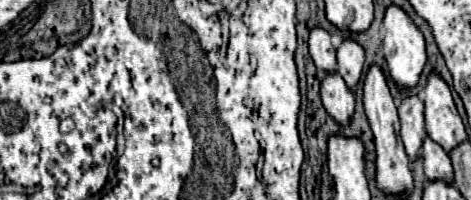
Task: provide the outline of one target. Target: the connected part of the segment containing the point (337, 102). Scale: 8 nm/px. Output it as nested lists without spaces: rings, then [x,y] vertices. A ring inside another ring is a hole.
[[[328,74],[322,80],[322,104],[326,112],[340,124],[348,126],[354,114],[354,94],[346,88],[346,82],[338,74]]]

